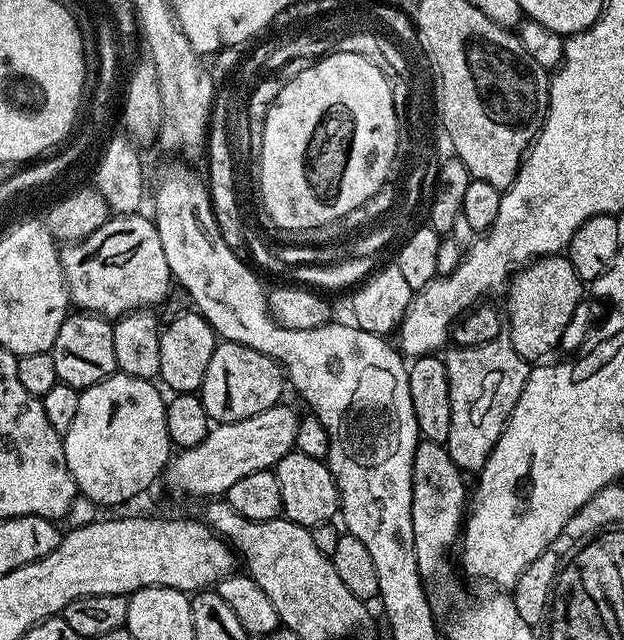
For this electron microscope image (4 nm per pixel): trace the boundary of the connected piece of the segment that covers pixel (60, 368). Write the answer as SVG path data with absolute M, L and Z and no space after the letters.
M81 310L67 315L66 321L60 326L60 334L56 334L52 351L59 381L79 390L91 388L118 372L114 324L105 316Z

